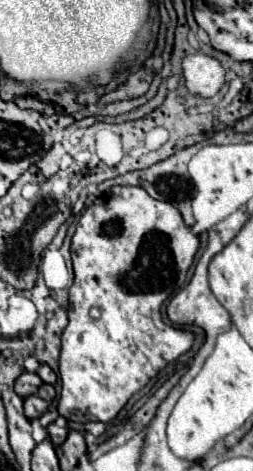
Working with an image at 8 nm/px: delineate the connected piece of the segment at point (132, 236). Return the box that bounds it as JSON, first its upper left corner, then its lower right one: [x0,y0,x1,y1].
[60,186,198,424]

